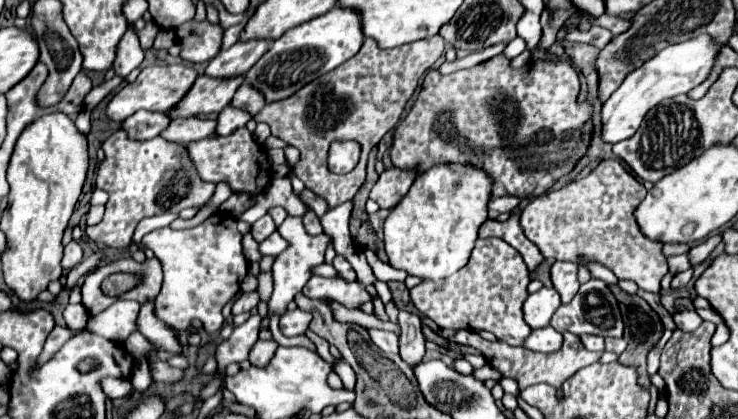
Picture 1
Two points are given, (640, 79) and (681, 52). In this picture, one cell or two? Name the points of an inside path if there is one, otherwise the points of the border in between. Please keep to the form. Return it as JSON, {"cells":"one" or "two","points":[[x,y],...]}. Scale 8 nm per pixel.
{"cells":"one","points":[[648,74]]}

